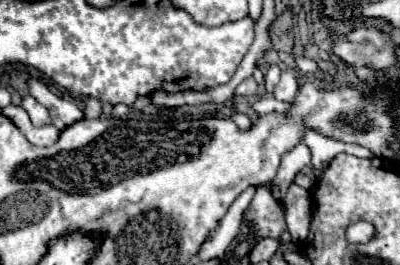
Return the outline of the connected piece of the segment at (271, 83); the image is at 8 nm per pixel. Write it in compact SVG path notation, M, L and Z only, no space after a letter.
M270 64L268 66L268 72L266 72L266 84L264 84L268 96L272 96L274 86L278 84L278 80L280 80L280 66L278 64Z

